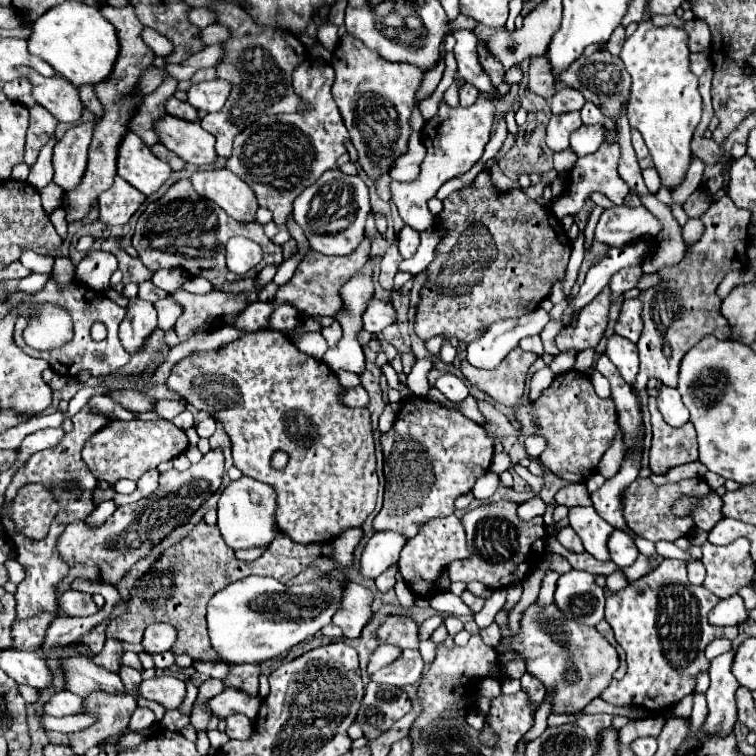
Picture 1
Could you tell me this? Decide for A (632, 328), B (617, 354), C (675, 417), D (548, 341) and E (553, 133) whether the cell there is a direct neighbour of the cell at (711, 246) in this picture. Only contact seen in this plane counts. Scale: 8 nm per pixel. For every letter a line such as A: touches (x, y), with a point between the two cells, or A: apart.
A: touches (641, 318)
B: touches (639, 364)
C: touches (668, 385)
D: apart
E: apart

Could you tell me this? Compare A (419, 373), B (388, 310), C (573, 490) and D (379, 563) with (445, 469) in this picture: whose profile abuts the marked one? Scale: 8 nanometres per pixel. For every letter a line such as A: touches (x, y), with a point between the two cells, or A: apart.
A: touches (419, 395)
B: apart
C: apart
D: touches (393, 530)

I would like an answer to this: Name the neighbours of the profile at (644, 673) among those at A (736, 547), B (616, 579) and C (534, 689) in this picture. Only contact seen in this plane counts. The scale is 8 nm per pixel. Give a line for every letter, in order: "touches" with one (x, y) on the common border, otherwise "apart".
A: touches (710, 592)
B: touches (617, 591)
C: apart

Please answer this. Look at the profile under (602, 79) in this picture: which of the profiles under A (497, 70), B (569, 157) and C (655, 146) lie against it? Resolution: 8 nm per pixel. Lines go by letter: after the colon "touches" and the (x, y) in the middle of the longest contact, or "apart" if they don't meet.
A: apart
B: apart
C: touches (629, 76)

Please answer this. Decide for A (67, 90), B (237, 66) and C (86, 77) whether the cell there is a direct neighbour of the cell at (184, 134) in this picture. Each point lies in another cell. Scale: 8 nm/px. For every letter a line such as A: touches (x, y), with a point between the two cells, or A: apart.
A: apart
B: touches (212, 135)
C: apart

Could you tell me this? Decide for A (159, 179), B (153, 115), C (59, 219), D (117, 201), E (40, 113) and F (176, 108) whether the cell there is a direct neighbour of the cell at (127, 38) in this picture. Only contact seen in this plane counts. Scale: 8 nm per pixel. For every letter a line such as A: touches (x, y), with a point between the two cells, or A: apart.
A: touches (117, 152)
B: touches (135, 113)
C: touches (66, 215)
D: touches (109, 187)
E: apart
F: apart

